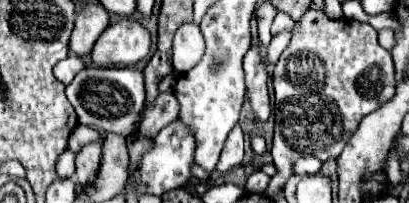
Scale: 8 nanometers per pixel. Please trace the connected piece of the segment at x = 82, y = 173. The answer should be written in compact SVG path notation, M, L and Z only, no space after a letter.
M97 140L97 142L91 142L87 146L83 146L77 154L75 154L75 178L77 178L77 184L87 184L91 182L91 178L95 176L97 168L99 168L99 158L101 158L101 148L103 148L103 140Z

